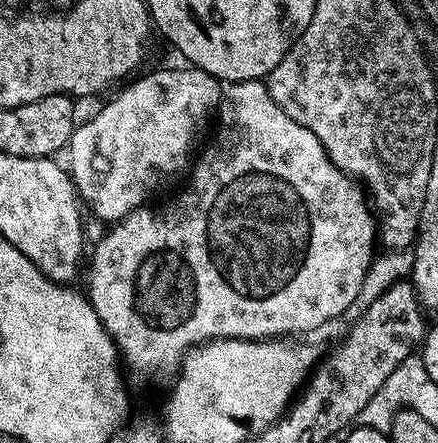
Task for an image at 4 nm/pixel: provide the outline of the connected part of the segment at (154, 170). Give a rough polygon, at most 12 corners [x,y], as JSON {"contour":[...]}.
{"contour":[[135,77],[83,126],[68,173],[105,224],[191,169],[224,86]]}

